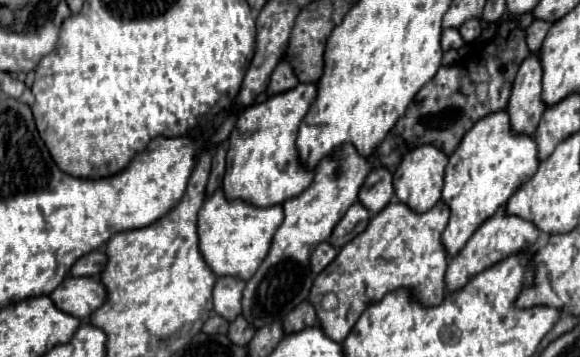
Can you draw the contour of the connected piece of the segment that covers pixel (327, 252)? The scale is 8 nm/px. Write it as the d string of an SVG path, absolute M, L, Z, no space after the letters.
M321 242L313 254L311 254L311 272L319 274L325 266L329 266L329 262L337 256L337 250L329 244L329 242Z

